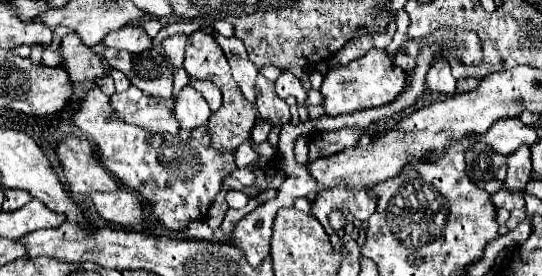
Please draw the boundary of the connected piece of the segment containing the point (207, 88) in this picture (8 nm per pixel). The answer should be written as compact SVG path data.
M189 76L189 84L191 84L197 92L203 94L212 112L219 109L219 106L221 106L221 92L219 92L219 88L217 88L215 84L211 84L209 80L195 80L195 76Z

